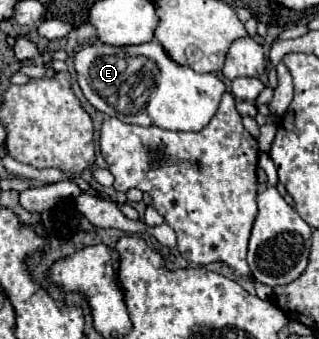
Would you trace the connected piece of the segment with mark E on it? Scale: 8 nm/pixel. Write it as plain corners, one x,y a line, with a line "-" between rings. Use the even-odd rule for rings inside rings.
157,41
143,45
111,47
87,45
75,53
77,81
87,101
109,117
141,127
161,127
171,131
201,131
217,113
223,81
213,73
195,73
191,67
179,67
169,61
-
129,59
141,59
141,69
129,69

